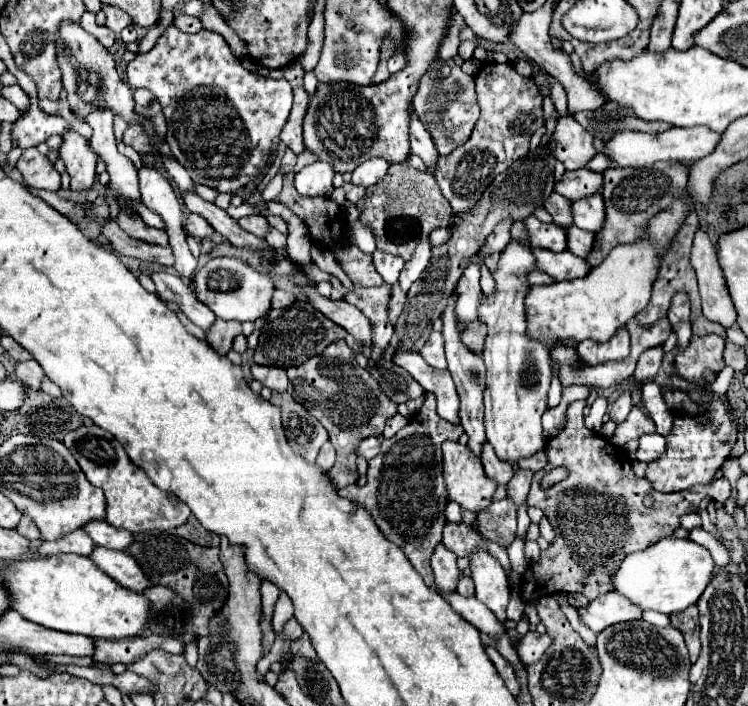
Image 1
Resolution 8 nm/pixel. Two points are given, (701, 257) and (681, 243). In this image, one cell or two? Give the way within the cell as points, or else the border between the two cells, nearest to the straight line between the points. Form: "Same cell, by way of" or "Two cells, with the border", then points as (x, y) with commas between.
Two cells, with the border (699, 227), (693, 239), (691, 263), (693, 271), (696, 271), (700, 288), (700, 296), (702, 298), (701, 313), (708, 320), (717, 322), (725, 327)

